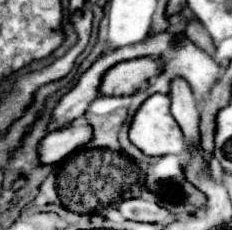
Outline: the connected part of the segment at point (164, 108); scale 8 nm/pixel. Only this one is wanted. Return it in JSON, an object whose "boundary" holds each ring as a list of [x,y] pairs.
{"boundary":[[[151,95],[133,117],[129,139],[145,155],[161,157],[187,149],[183,131],[171,117],[169,105],[171,99],[167,95]]]}

